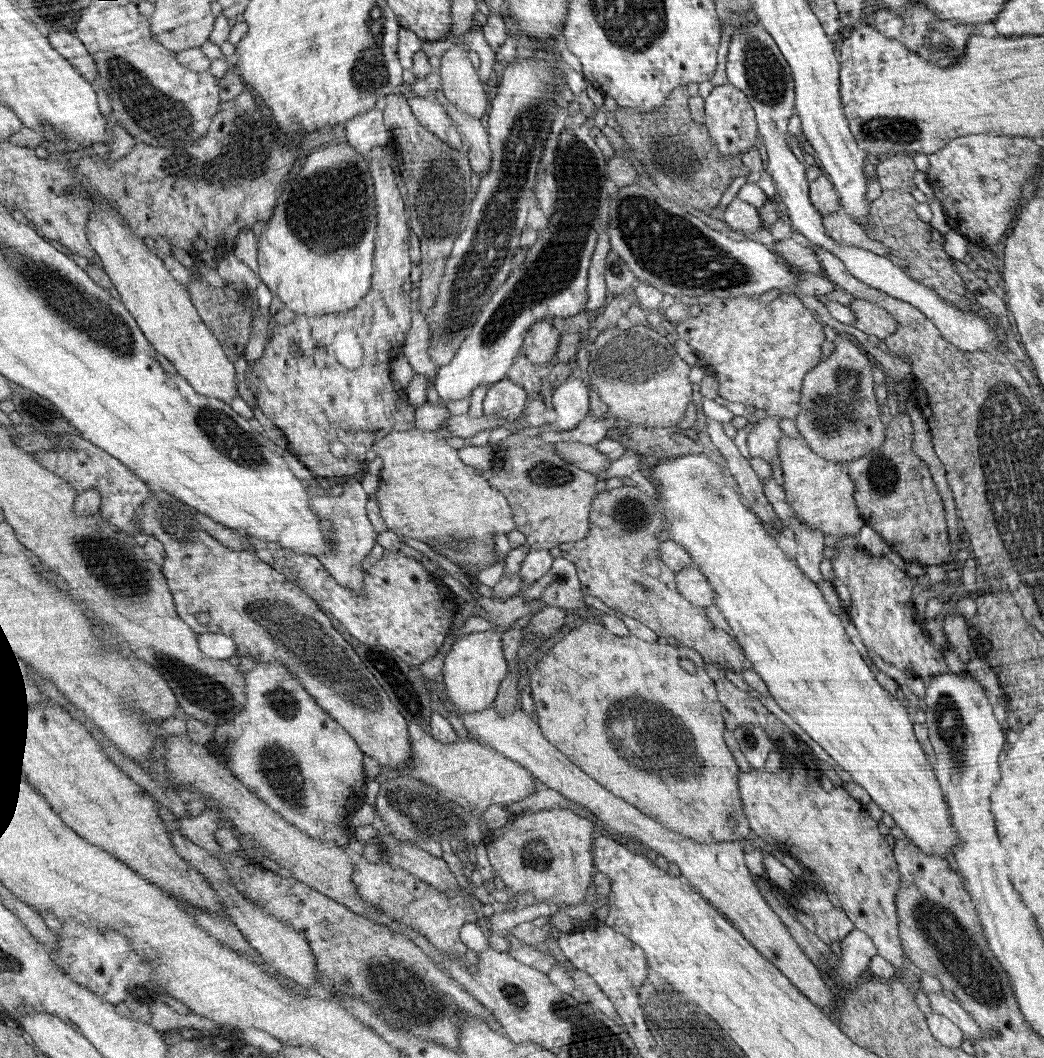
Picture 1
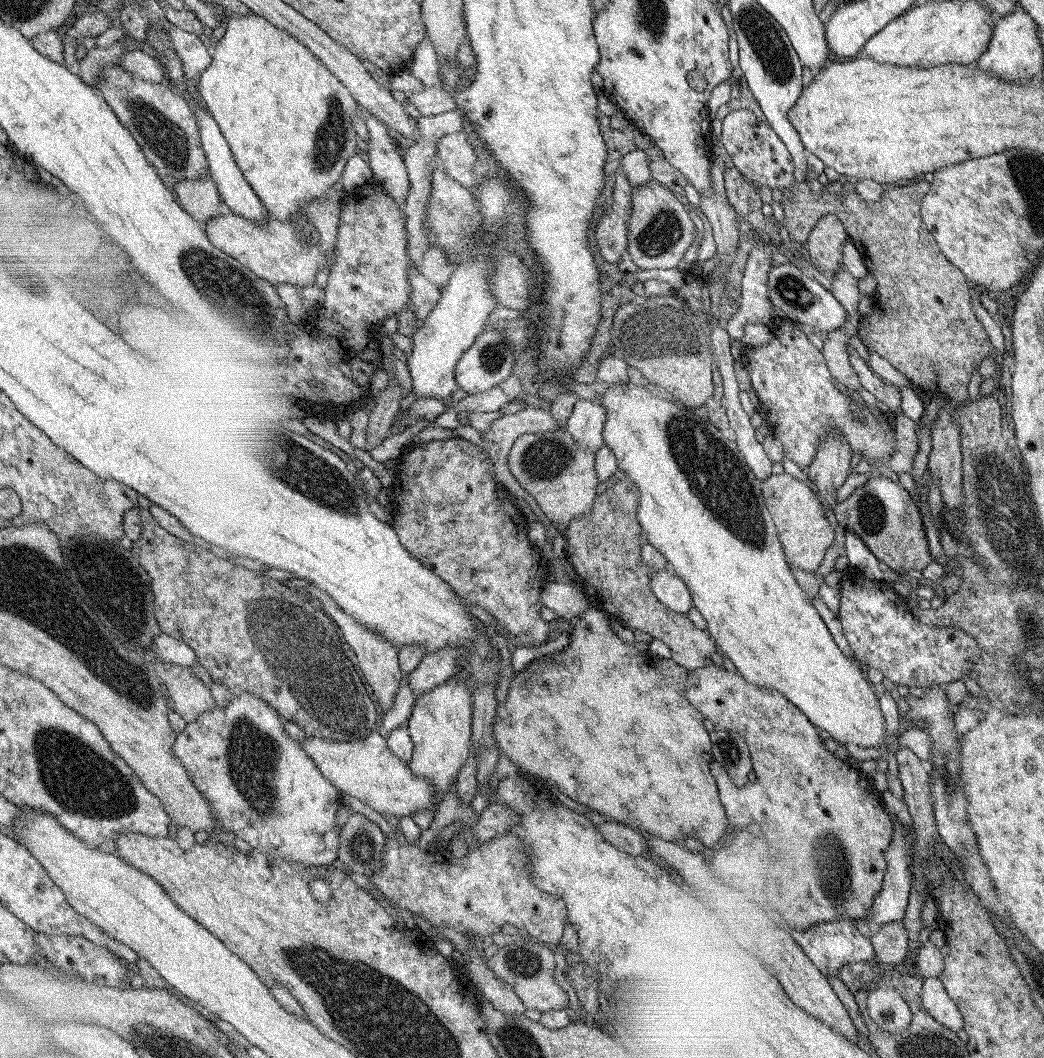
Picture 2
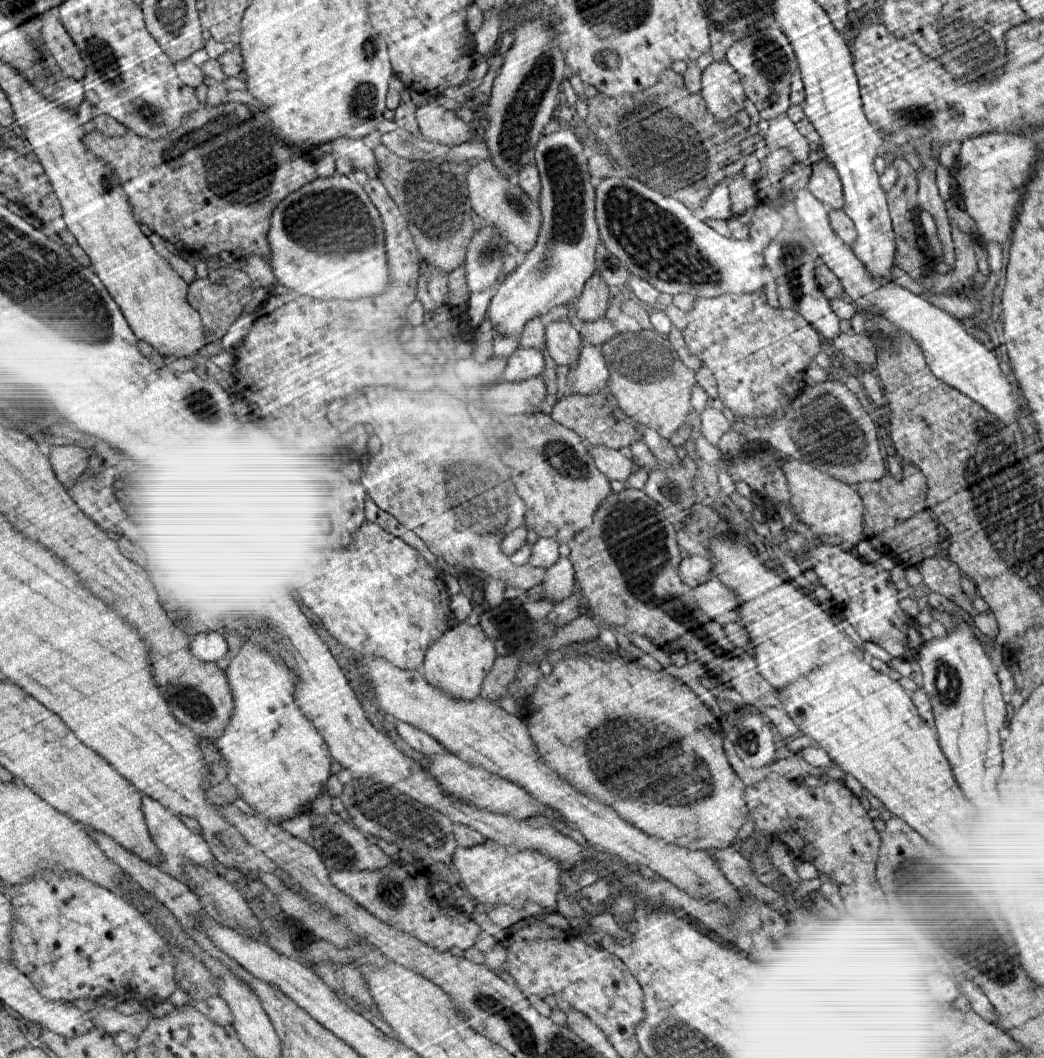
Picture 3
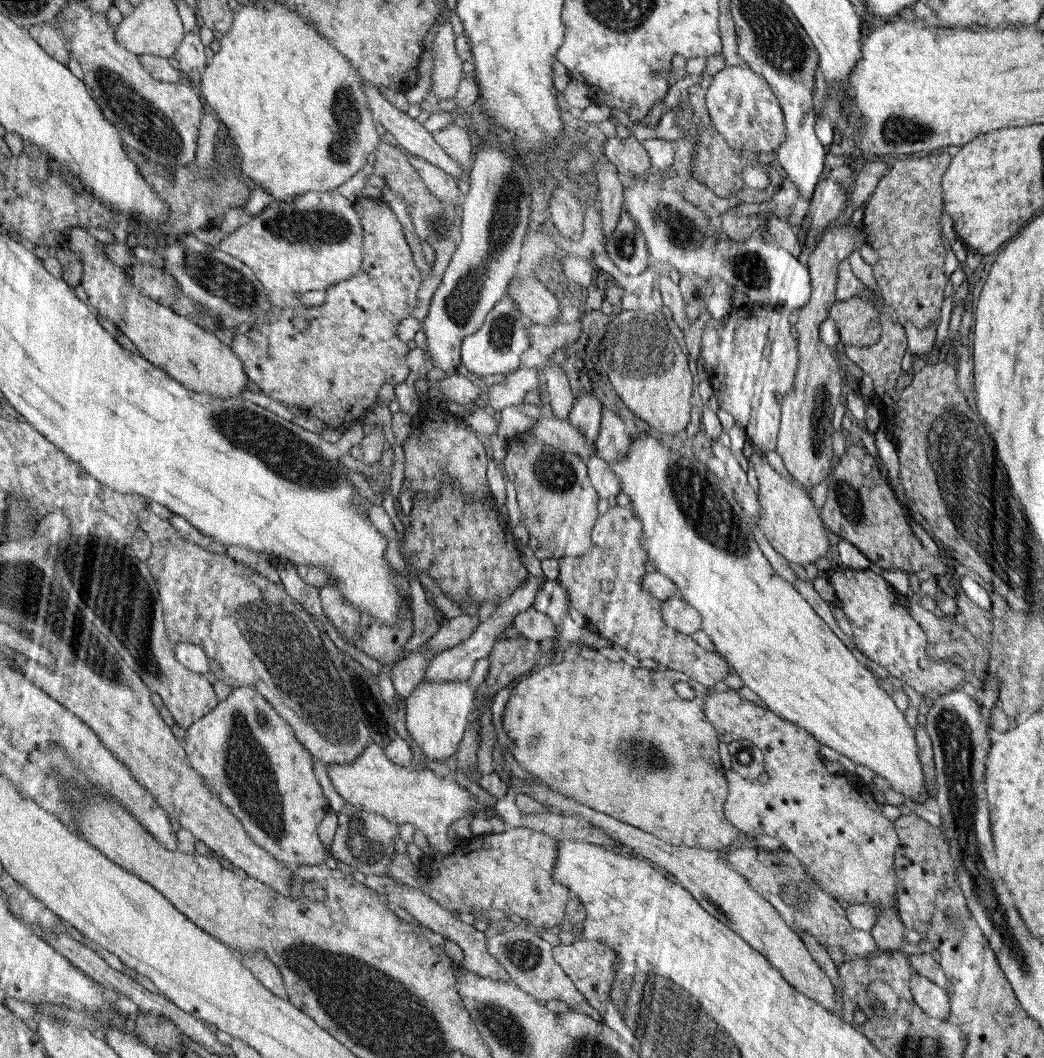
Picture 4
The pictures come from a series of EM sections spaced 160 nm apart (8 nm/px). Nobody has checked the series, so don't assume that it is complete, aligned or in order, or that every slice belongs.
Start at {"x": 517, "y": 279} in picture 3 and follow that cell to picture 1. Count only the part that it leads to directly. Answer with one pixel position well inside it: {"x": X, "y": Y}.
{"x": 554, "y": 278}

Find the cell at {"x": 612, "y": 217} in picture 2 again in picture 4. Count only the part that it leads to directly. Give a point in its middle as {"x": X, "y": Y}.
{"x": 567, "y": 212}

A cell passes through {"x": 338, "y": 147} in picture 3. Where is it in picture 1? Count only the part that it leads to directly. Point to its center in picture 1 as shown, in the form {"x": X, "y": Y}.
{"x": 365, "y": 131}

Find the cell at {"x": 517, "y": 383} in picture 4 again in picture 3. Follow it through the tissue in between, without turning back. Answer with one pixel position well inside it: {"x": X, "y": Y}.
{"x": 527, "y": 363}

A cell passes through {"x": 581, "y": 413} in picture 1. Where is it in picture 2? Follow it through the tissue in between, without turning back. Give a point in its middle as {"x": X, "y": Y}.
{"x": 587, "y": 421}

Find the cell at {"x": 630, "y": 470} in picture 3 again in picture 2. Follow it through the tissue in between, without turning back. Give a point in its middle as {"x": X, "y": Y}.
{"x": 506, "y": 429}

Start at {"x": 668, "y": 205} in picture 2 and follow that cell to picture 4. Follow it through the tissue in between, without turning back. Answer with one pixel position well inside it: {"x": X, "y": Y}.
{"x": 627, "y": 247}

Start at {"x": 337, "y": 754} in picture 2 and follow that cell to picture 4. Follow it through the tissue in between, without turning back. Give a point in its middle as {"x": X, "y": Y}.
{"x": 413, "y": 796}

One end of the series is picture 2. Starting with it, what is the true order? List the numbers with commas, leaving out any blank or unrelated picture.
2, 4, 1, 3

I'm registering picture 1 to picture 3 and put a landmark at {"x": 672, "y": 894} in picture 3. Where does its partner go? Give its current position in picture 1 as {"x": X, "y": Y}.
{"x": 682, "y": 878}

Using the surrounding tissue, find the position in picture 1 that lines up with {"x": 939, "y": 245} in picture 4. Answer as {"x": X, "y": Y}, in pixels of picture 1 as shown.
{"x": 943, "y": 241}

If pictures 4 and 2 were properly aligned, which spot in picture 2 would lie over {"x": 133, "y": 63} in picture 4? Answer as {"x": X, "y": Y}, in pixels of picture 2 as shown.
{"x": 137, "y": 63}

